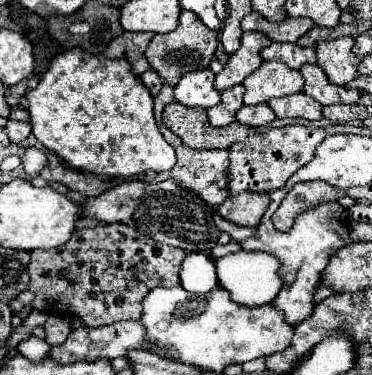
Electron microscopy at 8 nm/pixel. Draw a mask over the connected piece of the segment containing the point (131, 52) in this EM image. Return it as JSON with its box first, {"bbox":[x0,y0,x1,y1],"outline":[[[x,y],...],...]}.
{"bbox":[104,32,154,76],"outline":[[[124,32],[108,44],[108,48],[104,50],[104,56],[128,60],[132,64],[132,72],[136,76],[140,76],[142,72],[150,70],[144,50],[146,50],[152,36],[154,34],[150,34],[150,32]]]}

